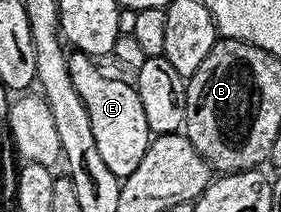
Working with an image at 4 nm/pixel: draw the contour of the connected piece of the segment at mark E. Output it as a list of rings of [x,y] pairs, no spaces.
[[[71,51],[67,55],[67,60],[69,77],[72,78],[72,84],[88,110],[96,148],[112,174],[123,180],[138,168],[152,139],[138,89],[131,83],[129,85],[124,80],[100,72],[95,66],[97,63],[84,52]]]

